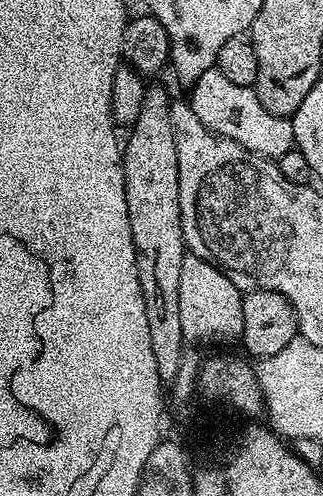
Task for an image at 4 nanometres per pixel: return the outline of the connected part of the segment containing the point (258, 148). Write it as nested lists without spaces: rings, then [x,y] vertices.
[[[214,66],[196,82],[191,84],[190,102],[198,121],[206,125],[216,135],[226,137],[238,145],[242,145],[250,153],[261,155],[264,159],[279,161],[287,151],[295,148],[292,120],[287,115],[275,115],[258,101],[255,90],[246,85],[234,85],[225,74]]]

